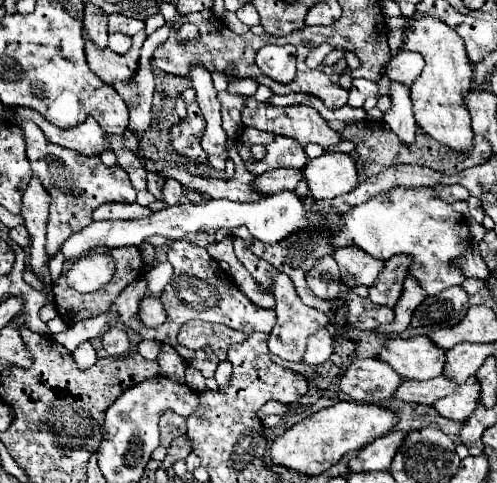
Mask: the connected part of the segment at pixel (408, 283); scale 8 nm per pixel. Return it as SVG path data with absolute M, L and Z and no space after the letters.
M406 276L402 298L400 298L398 304L394 306L396 318L394 318L390 324L380 326L380 328L376 330L376 334L380 334L380 336L402 334L402 332L408 328L408 324L410 324L412 312L416 310L416 306L418 306L424 298L426 298L426 290L422 290L420 282L418 282L414 276Z

